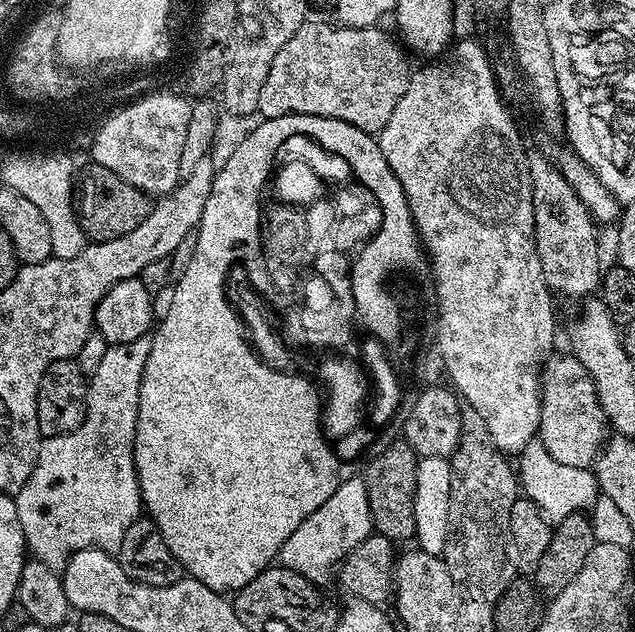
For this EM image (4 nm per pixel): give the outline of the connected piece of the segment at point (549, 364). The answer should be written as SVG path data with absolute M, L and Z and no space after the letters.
M549 354L540 369L540 429L538 441L543 444L554 461L562 461L562 465L591 468L600 456L600 448L604 446L610 435L608 418L600 407L598 393L590 373L577 361L575 355Z

